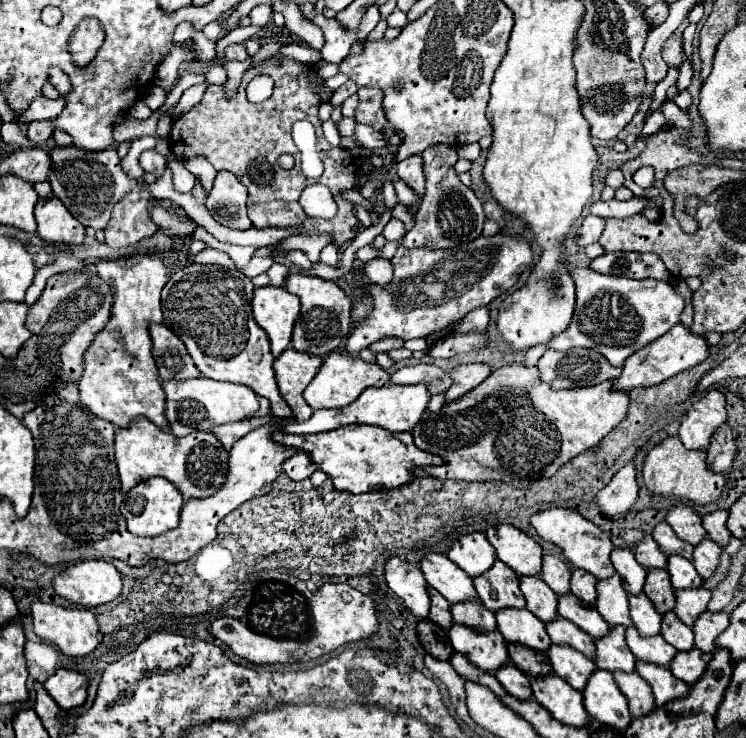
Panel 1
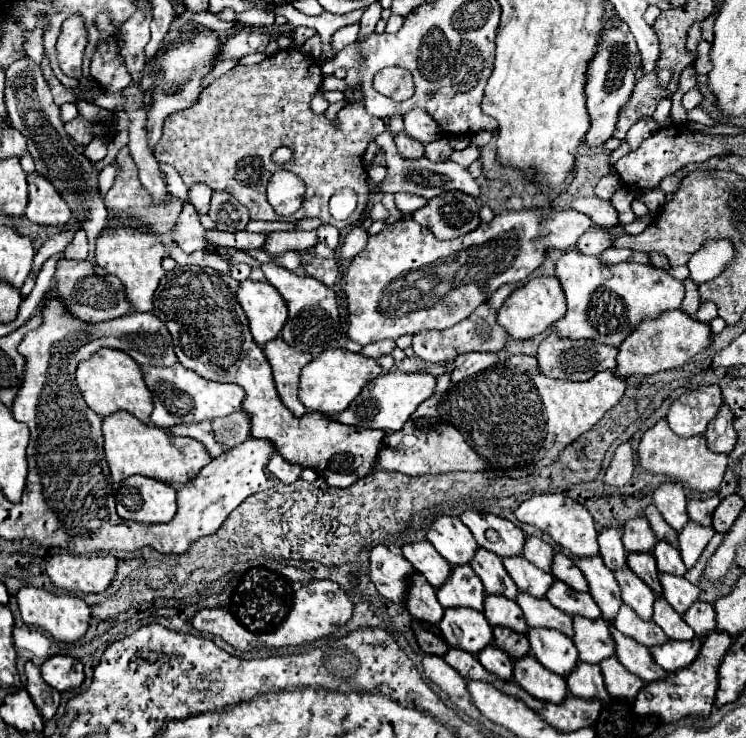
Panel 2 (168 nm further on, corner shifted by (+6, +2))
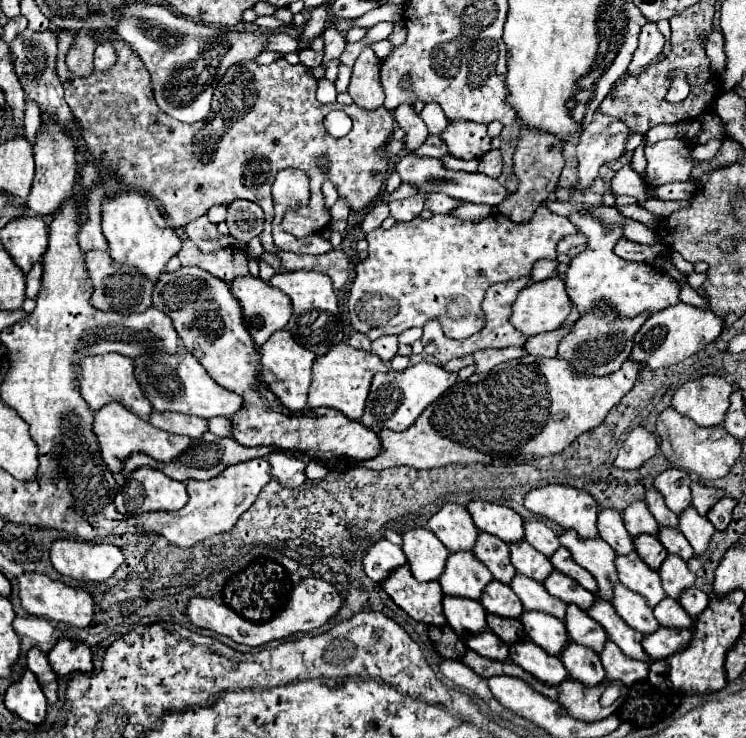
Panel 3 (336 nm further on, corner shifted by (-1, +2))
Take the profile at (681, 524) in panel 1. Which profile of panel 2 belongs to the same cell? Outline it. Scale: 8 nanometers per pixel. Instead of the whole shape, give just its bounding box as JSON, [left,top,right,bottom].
[653,483,689,531]

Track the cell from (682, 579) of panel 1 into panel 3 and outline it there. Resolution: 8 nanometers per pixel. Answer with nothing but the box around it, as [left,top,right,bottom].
[658,527,694,563]

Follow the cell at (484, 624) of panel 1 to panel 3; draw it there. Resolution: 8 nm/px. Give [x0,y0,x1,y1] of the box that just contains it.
[438,553,492,601]

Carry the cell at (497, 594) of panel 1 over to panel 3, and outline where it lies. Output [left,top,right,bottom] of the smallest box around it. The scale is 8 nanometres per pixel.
[472,533,516,585]

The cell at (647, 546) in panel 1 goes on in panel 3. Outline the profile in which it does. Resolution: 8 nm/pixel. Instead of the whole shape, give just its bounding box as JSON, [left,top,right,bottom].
[622,501,660,537]

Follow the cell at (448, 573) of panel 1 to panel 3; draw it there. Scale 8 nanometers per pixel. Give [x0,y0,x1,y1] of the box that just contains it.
[402,529,448,581]

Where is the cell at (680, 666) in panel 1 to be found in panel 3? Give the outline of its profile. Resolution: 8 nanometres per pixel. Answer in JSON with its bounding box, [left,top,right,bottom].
[642,627,692,661]

